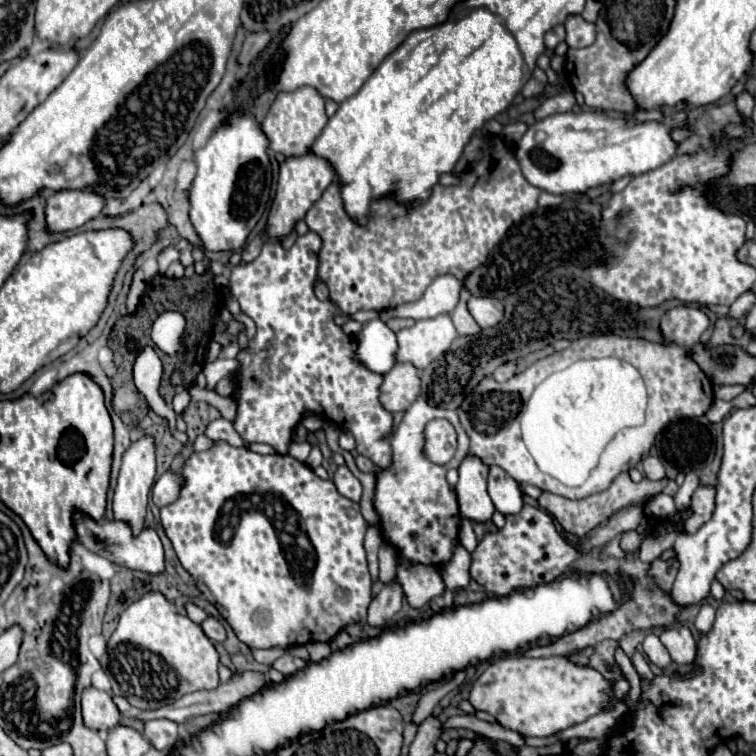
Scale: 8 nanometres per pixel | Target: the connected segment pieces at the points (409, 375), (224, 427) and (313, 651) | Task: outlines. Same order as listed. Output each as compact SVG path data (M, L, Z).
M395 364L381 384L381 406L389 412L405 412L421 390L417 368L413 364Z
M219 418L215 422L211 422L205 430L205 434L213 440L225 440L227 444L233 444L235 448L243 448L247 446L245 440L241 440L241 436L237 436L237 430L233 428L231 422L227 422L225 418Z
M309 642L307 644L307 652L309 652L309 662L317 662L327 658L333 650L329 644L319 644L319 642Z

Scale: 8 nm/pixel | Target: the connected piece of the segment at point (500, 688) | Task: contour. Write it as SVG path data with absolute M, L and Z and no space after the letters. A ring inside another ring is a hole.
M521 656L521 658L503 658L493 662L473 684L469 700L475 706L475 710L485 710L491 716L495 716L503 728L521 732L523 736L547 738L599 714L603 708L607 708L615 700L615 696L611 690L611 682L591 666L577 666L567 656L551 656L551 658Z

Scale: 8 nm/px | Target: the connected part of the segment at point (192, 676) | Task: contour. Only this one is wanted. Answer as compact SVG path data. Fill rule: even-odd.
M159 592L145 594L139 602L133 602L123 614L117 624L117 630L109 638L107 644L109 654L109 672L115 678L111 682L113 694L123 696L131 706L139 710L157 710L165 704L173 704L183 694L197 692L197 690L211 690L219 684L219 652L215 650L213 642L205 636L199 624L193 624L187 616L175 612L175 606L165 600Z

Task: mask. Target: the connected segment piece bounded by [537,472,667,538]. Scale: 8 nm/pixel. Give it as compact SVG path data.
M623 472L623 474L619 474L619 476L613 480L613 484L611 484L607 490L603 490L603 492L599 492L599 494L593 494L593 496L589 496L589 498L583 498L583 500L569 500L569 498L551 494L551 492L543 492L537 502L539 502L539 506L541 506L545 512L549 512L549 514L563 526L565 532L583 538L589 530L593 530L595 526L599 526L603 520L611 518L613 514L617 514L617 512L621 512L621 510L625 510L625 508L629 508L629 506L643 504L647 498L653 498L653 496L661 494L665 486L667 486L667 478L657 480L657 482L653 482L653 480L649 480L649 478L643 478L641 482L635 484L635 482L631 482L629 474Z

